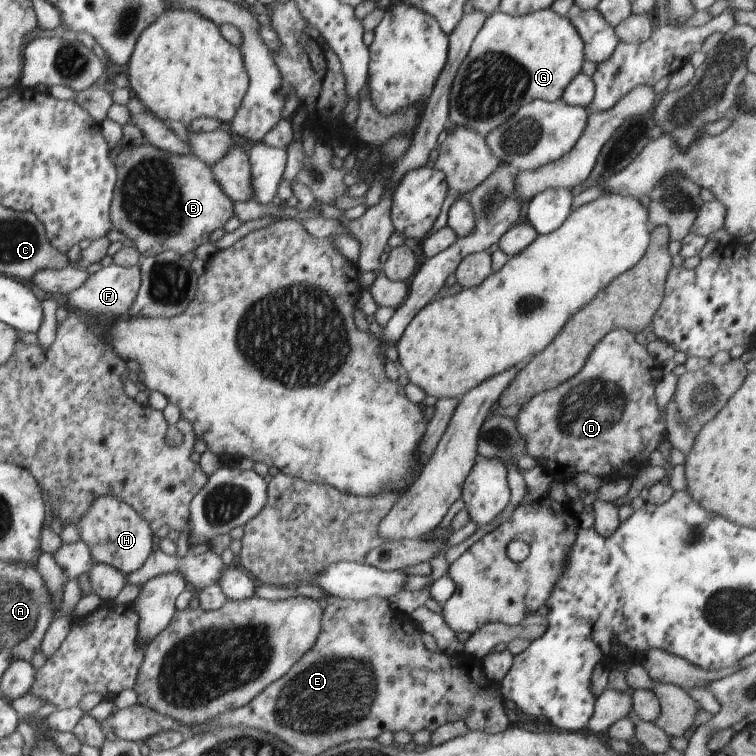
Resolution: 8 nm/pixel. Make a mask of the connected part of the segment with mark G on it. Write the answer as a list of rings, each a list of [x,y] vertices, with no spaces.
[[[552,9],[524,16],[496,11],[485,20],[457,70],[449,94],[449,120],[486,137],[514,116],[522,105],[533,100],[556,102],[560,99],[570,81],[581,73],[584,59],[584,41],[568,17],[558,15]]]

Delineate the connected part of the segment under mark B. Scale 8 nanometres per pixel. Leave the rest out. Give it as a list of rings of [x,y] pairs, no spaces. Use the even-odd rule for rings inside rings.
[[[144,142],[140,146],[121,145],[114,161],[117,181],[110,206],[110,220],[114,229],[134,242],[143,258],[164,251],[174,251],[179,255],[192,252],[208,241],[209,233],[222,228],[234,215],[233,200],[222,192],[220,184],[214,180],[212,168],[203,160],[198,160],[192,152],[178,156]]]

